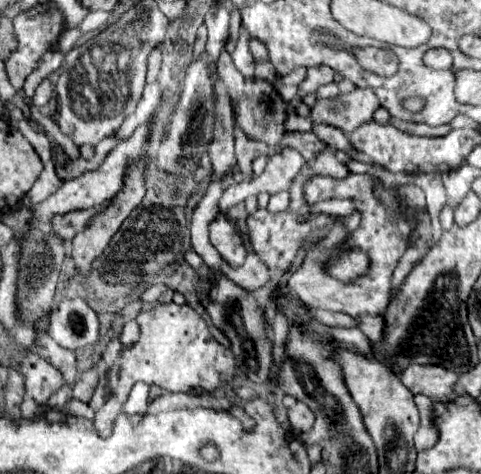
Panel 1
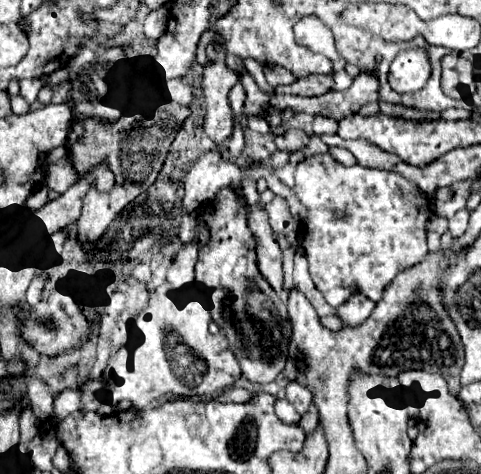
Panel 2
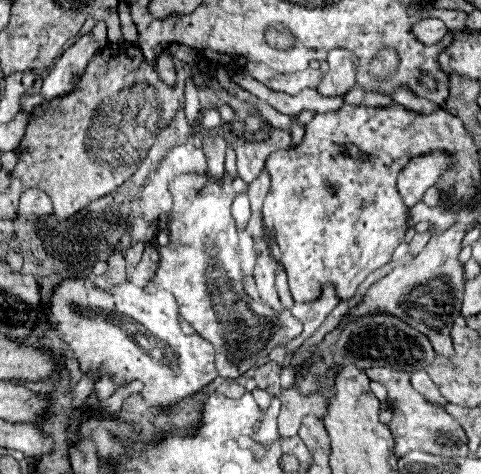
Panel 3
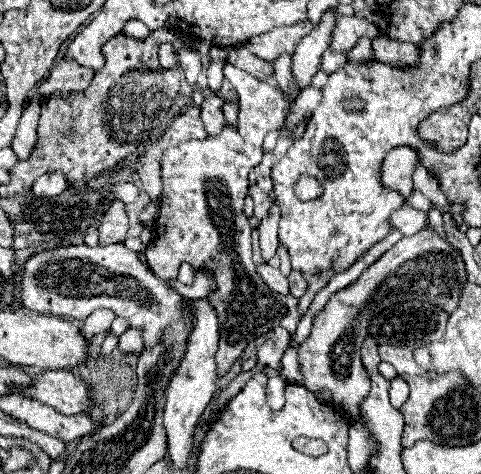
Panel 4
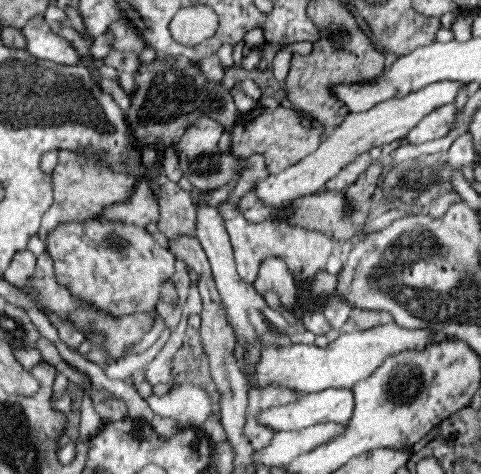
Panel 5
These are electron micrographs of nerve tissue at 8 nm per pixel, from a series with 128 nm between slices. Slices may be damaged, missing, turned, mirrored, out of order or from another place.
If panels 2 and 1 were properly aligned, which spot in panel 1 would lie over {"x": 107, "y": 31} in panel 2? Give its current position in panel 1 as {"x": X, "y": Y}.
{"x": 108, "y": 27}

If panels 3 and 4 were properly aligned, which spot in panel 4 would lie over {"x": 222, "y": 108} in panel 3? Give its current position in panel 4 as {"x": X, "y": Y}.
{"x": 221, "y": 81}

